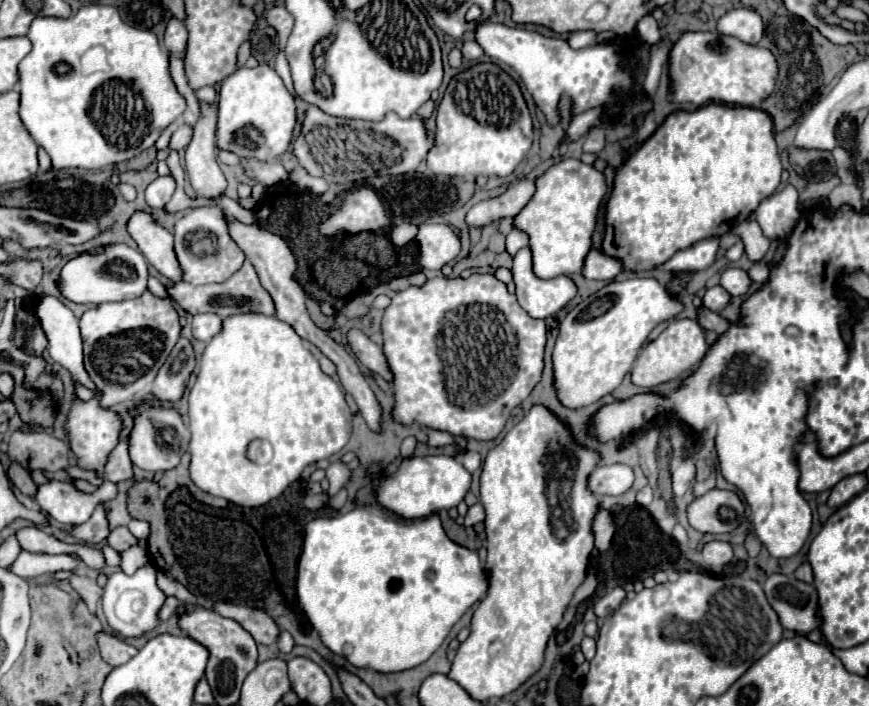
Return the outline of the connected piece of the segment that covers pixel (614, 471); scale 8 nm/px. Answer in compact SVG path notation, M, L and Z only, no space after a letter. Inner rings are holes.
M613 464L613 466L599 466L589 474L587 488L597 496L605 494L623 494L631 488L633 484L633 470L623 464Z

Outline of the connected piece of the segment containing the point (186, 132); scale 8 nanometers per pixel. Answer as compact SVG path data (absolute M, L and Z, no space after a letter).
M181 124L181 126L173 132L173 136L171 136L171 140L169 140L169 150L177 150L177 152L179 152L179 150L187 148L189 140L191 140L191 126Z

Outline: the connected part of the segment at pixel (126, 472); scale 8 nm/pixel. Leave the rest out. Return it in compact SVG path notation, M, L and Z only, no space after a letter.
M121 432L119 444L117 448L113 448L113 452L109 454L109 460L105 462L105 472L103 478L109 482L119 482L119 480L127 480L133 476L131 470L131 460L129 460L129 452L127 452L127 432Z

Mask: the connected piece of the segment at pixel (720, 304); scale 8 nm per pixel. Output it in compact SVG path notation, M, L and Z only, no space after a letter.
M721 286L709 288L709 290L705 292L705 296L703 296L703 306L709 308L709 310L713 310L713 312L723 310L727 302L729 302L729 294L727 294Z

